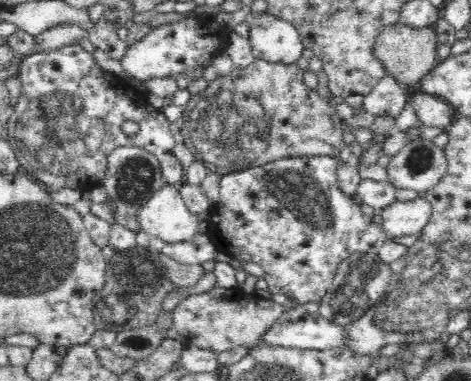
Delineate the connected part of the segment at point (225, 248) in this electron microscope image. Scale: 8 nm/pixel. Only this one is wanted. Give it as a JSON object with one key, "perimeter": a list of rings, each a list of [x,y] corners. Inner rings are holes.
{"perimeter":[[[328,155],[287,156],[270,163],[228,172],[220,179],[220,201],[216,207],[218,223],[211,228],[211,239],[217,252],[244,262],[254,262],[264,270],[263,278],[270,293],[290,293],[300,304],[320,303],[332,285],[339,264],[348,257],[362,259],[364,253],[378,254],[390,239],[381,225],[362,213],[360,203],[344,194],[337,185],[337,172],[342,163]]]}

